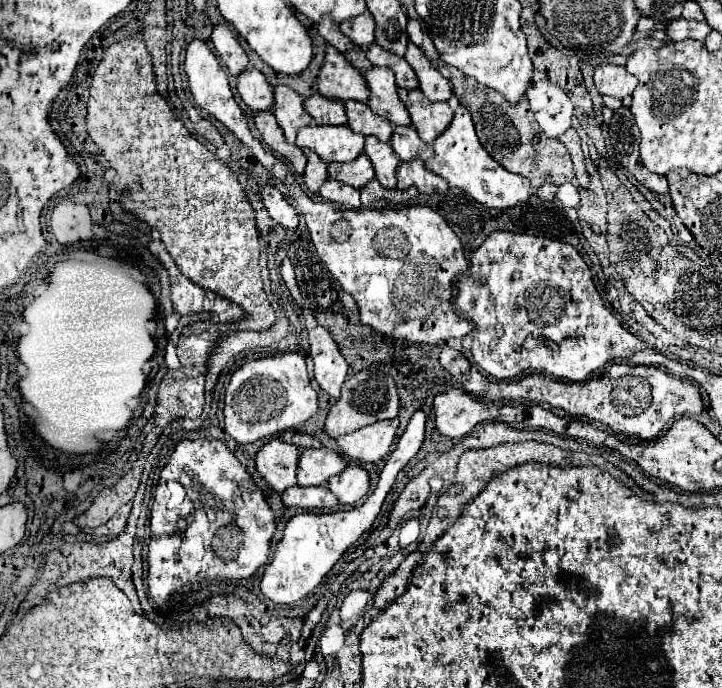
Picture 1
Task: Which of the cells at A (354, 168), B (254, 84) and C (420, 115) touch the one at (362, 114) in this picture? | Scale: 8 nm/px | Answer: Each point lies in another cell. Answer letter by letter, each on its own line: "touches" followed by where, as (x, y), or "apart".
A: apart
B: apart
C: apart

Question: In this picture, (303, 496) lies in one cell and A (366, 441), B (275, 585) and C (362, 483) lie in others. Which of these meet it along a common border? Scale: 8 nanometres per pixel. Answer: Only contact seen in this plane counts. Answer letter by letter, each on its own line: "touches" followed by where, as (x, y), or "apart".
A: apart
B: touches (316, 511)
C: touches (332, 493)

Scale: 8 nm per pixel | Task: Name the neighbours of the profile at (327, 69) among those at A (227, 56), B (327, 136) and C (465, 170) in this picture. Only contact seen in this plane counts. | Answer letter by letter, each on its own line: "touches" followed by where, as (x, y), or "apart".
A: apart
B: apart
C: apart

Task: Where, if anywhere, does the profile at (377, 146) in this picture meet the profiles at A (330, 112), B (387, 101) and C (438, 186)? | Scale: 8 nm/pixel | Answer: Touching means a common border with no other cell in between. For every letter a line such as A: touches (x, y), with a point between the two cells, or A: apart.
A: apart
B: apart
C: touches (395, 175)

